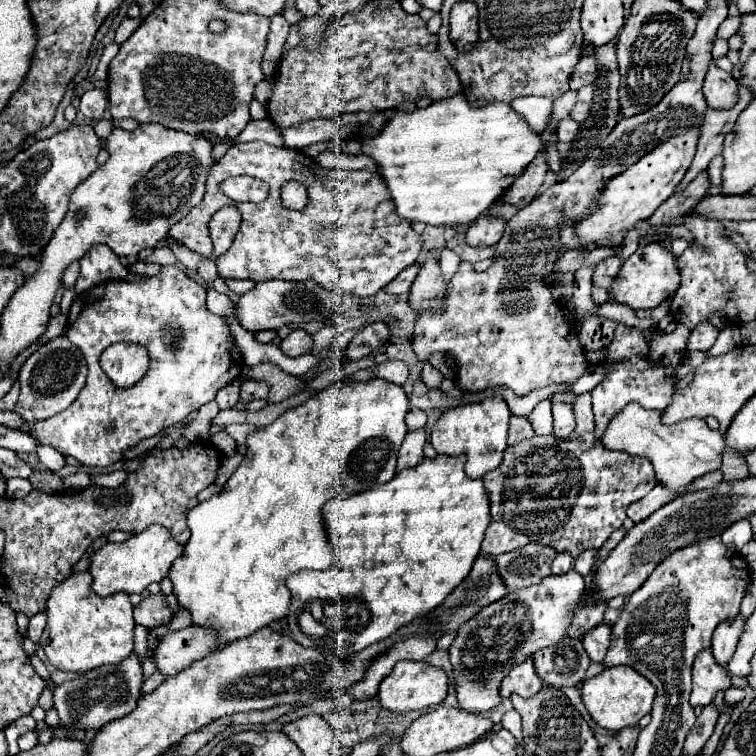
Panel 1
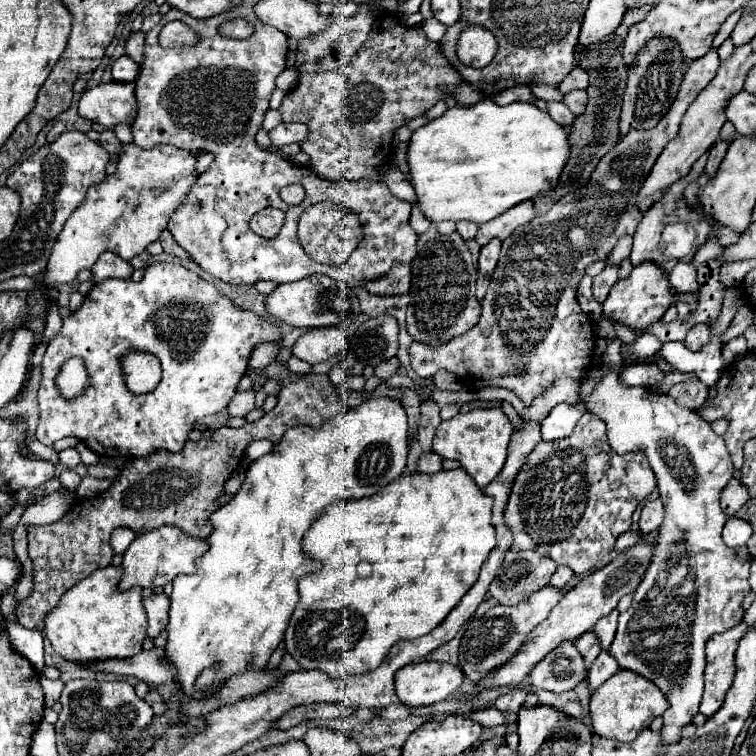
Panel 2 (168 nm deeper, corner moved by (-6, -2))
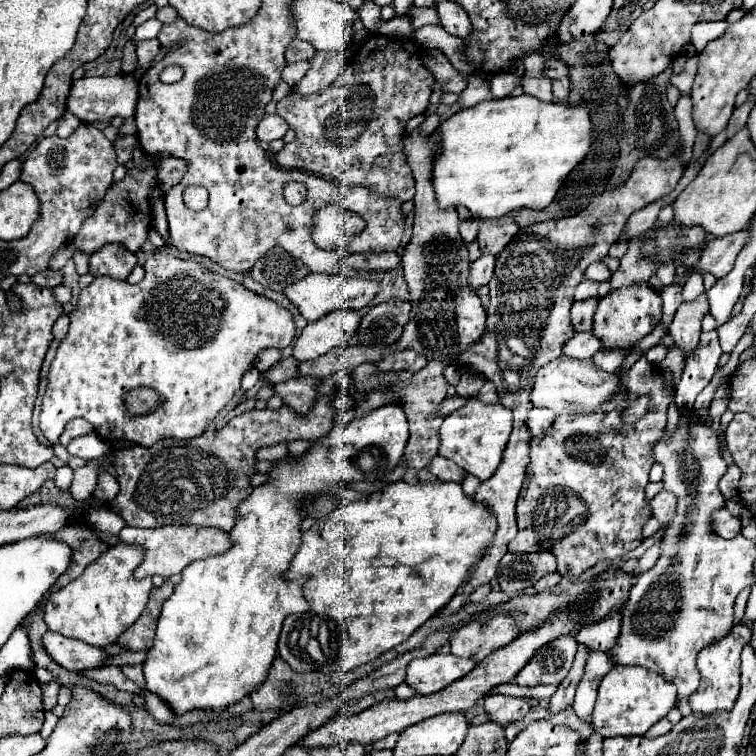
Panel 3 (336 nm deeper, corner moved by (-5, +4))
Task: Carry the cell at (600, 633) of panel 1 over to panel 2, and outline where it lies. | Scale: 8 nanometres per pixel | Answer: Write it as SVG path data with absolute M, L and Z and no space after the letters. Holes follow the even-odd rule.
M601 652L595 660L595 664L591 666L589 670L589 676L587 676L587 684L589 684L589 690L591 694L605 682L609 680L613 674L619 672L619 664L615 664L615 658L609 656L609 652Z

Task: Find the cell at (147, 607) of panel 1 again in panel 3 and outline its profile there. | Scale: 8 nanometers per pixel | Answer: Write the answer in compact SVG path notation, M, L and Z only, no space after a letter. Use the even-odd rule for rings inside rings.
M164 582L160 588L152 588L150 592L150 600L146 610L142 612L142 616L138 618L138 622L134 626L130 626L120 638L118 644L130 648L130 650L142 650L142 648L150 648L154 634L156 634L156 620L160 616L162 604L164 600L172 594L172 584Z

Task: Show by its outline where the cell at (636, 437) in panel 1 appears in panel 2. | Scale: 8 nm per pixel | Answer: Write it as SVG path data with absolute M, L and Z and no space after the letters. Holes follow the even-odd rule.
M607 372L595 384L595 390L585 398L581 396L581 380L559 378L541 396L537 396L528 408L524 407L522 401L513 392L505 388L487 387L473 392L463 389L452 392L440 391L431 378L423 379L423 383L431 390L440 408L453 403L462 406L473 400L507 401L513 405L520 416L535 422L542 421L557 404L571 404L571 406L585 404L587 412L599 416L607 424L609 444L615 452L627 454L631 450L631 452L643 452L647 456L655 472L657 486L661 490L661 500L665 504L665 520L655 538L653 558L637 588L637 594L633 596L633 604L623 614L619 614L621 622L617 626L617 634L609 648L609 654L617 660L619 668L637 672L661 688L661 692L667 696L669 706L671 706L663 714L663 720L665 720L665 726L661 730L663 744L671 744L679 740L681 728L691 724L693 716L699 712L699 702L703 696L705 642L713 634L725 632L727 628L737 626L743 620L745 610L741 602L745 594L751 590L747 578L749 578L749 568L751 568L753 558L747 546L731 548L731 546L725 546L725 542L721 540L721 530L723 530L723 524L727 522L727 516L723 514L719 506L719 496L721 496L721 490L727 486L727 482L733 478L733 462L725 448L723 438L717 436L711 430L709 422L705 422L695 410L679 406L667 394L657 394L641 386L625 386L621 384L617 372Z

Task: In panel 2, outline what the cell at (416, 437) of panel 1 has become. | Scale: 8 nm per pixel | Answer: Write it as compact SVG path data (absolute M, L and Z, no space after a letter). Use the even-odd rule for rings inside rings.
M425 452L425 454L421 454L421 458L419 458L417 470L419 470L419 472L425 472L425 474L441 472L441 470L443 470L443 458L439 458L435 452Z

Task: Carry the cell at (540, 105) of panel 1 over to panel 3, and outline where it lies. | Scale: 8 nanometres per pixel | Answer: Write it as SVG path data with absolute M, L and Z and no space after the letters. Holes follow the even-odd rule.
M504 72L504 74L496 74L494 78L492 78L492 82L490 82L490 90L492 90L492 96L494 98L506 98L506 96L510 96L510 92L516 88L516 86L520 86L520 76L518 74L514 74L514 72Z

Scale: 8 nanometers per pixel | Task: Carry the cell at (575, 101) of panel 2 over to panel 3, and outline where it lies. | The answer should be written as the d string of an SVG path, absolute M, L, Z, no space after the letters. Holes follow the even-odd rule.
M568 78L552 80L552 90L554 90L556 102L568 102L568 96L570 96L570 80Z

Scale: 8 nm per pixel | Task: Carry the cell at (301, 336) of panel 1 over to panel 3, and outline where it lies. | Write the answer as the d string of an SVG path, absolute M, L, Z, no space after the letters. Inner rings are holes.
M332 310L316 322L310 322L294 342L294 358L314 360L332 348L346 346L360 324L360 314L354 310Z

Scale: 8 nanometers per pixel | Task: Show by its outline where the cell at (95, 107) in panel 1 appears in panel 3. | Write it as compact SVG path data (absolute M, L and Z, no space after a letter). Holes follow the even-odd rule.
M132 74L120 76L100 76L100 78L80 78L72 84L68 96L68 112L72 112L82 122L108 122L114 116L132 118L138 102L138 84Z

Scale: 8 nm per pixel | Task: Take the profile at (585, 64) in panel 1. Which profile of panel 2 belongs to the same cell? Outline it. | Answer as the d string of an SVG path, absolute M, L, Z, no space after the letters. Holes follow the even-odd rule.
M573 68L563 80L561 80L561 84L559 84L559 90L565 94L565 92L571 92L573 88L585 88L589 84L589 74L585 72L585 70L581 70L581 68Z

